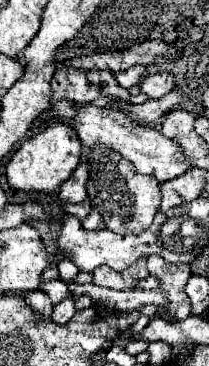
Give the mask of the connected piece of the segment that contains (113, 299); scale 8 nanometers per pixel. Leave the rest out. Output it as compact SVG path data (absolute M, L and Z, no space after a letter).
M68 284L68 289L74 298L88 295L94 302L106 304L118 312L132 312L134 308L140 308L144 304L156 306L156 304L162 304L162 300L166 298L158 290L140 290L140 288L112 290L112 288L104 288L104 286L96 286L96 284Z

